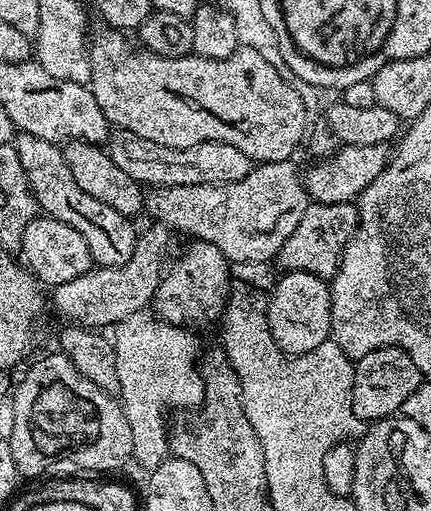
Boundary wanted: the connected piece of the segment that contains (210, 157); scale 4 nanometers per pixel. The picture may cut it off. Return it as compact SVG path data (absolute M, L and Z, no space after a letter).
M118 130L108 140L107 150L111 161L115 161L115 165L119 165L119 169L123 169L123 173L135 177L137 183L149 189L175 187L177 185L195 186L211 185L212 183L234 183L235 181L243 181L255 168L253 160L247 157L247 153L235 149L235 145L223 145L223 141L207 141L194 147L168 147L167 145L159 145L155 141L147 141L147 137L139 137L130 131Z

